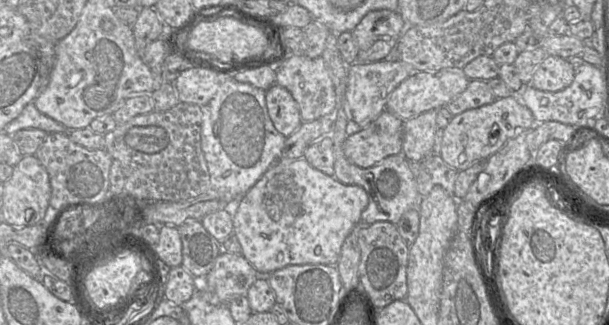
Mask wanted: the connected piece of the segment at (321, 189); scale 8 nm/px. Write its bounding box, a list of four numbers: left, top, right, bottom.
[233,158,368,273]

